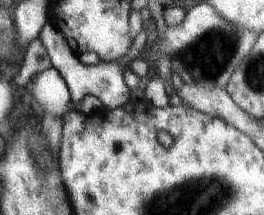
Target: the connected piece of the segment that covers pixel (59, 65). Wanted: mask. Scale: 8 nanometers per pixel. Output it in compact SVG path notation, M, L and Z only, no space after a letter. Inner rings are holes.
M50 22L42 27L39 37L46 45L51 66L62 75L62 78L65 78L76 111L80 111L78 107L80 100L82 100L84 96L90 96L90 94L96 96L96 98L102 102L103 108L108 110L126 106L128 101L132 99L132 91L127 87L123 75L123 70L126 67L130 68L130 63L125 66L122 66L122 63L118 63L118 61L112 61L111 63L100 62L96 65L83 64L80 62L79 57L74 54L74 51L67 45L63 34L60 33L57 28L54 28Z

